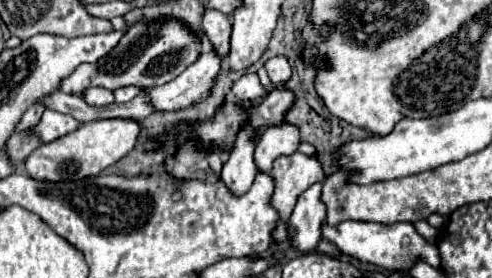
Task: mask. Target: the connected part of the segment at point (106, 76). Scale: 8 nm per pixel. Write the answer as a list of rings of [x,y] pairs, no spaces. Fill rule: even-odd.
[[[167,19],[161,23],[137,23],[127,29],[119,45],[101,57],[101,61],[89,65],[79,65],[69,77],[65,77],[59,85],[61,91],[71,95],[85,97],[85,89],[89,87],[105,87],[105,89],[119,89],[127,85],[135,85],[141,89],[151,89],[153,85],[165,85],[183,73],[193,61],[197,61],[201,53],[201,37],[187,31],[187,27],[175,19]]]

